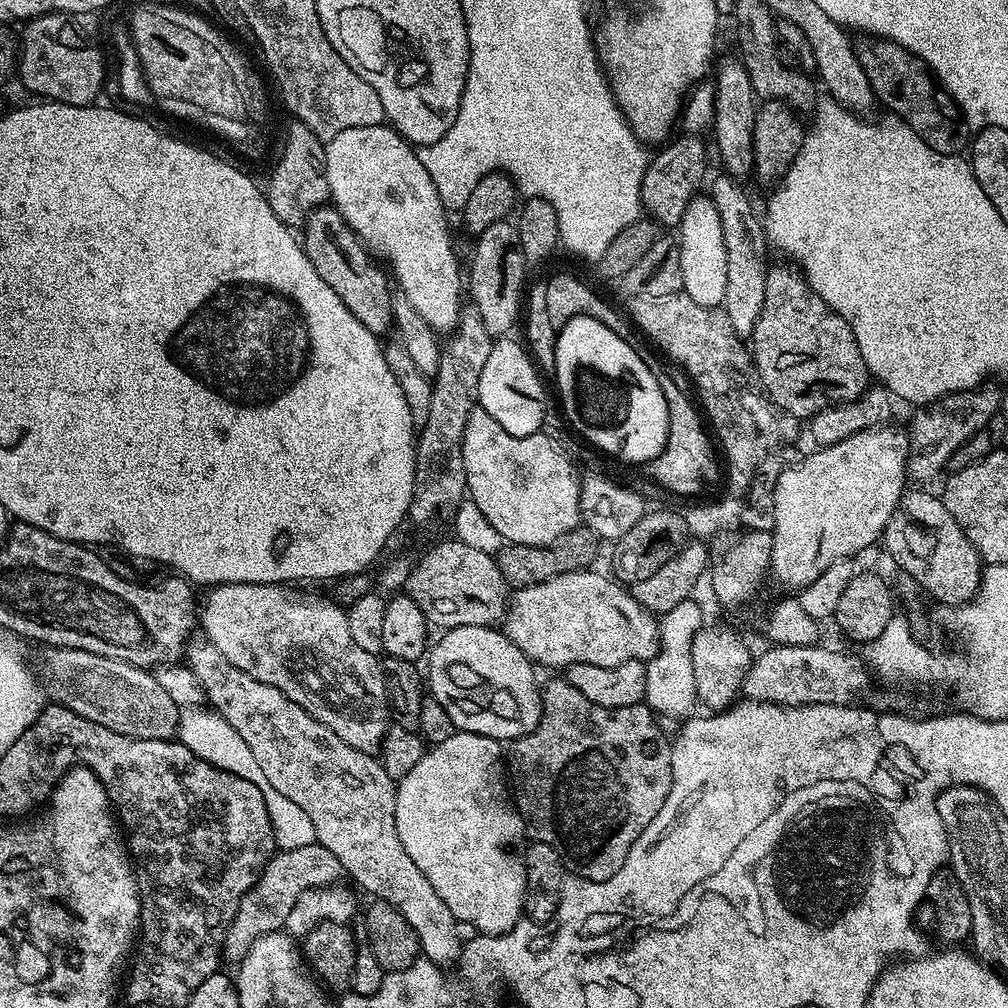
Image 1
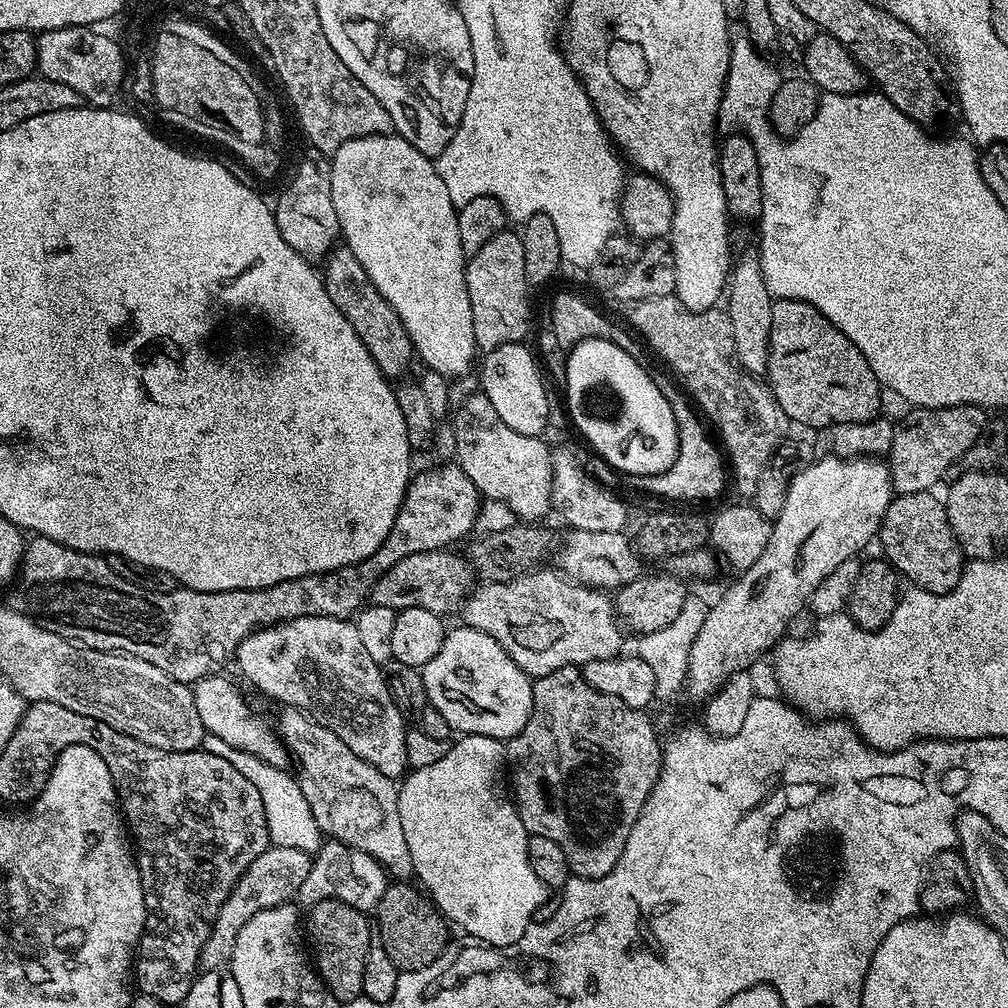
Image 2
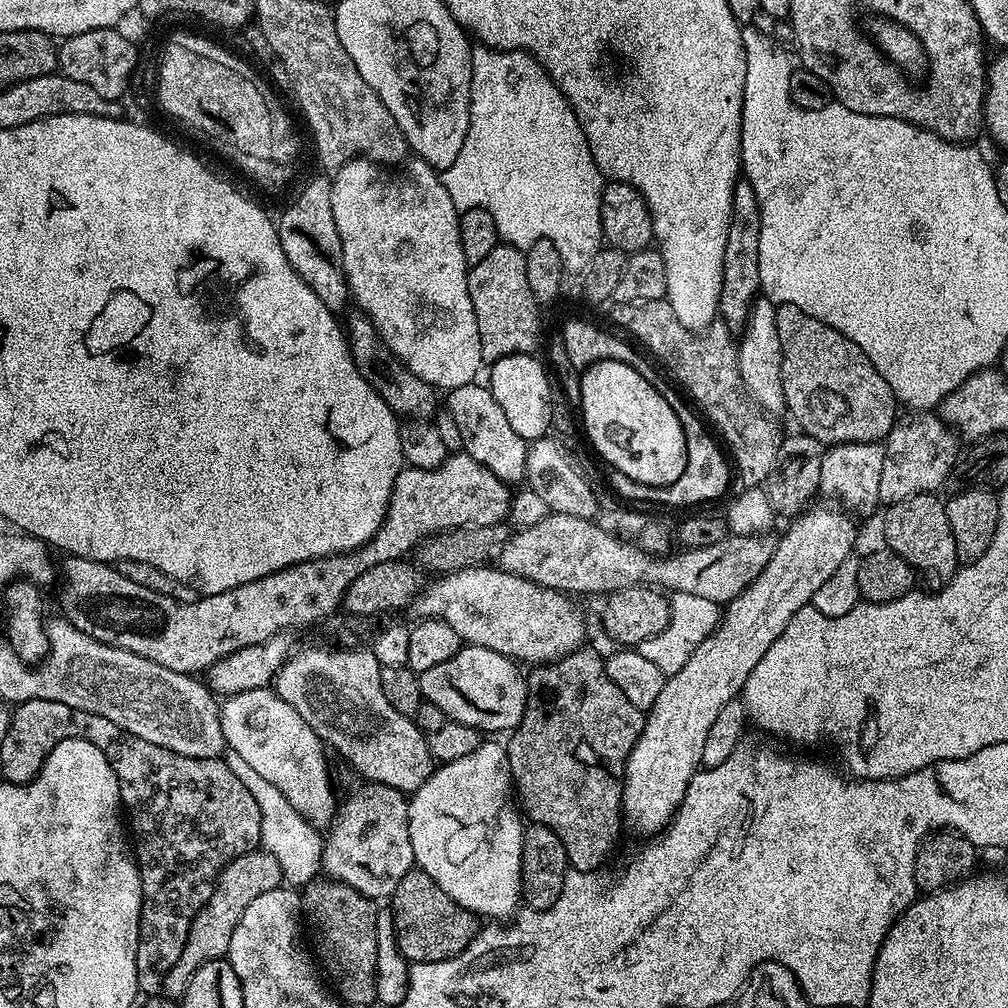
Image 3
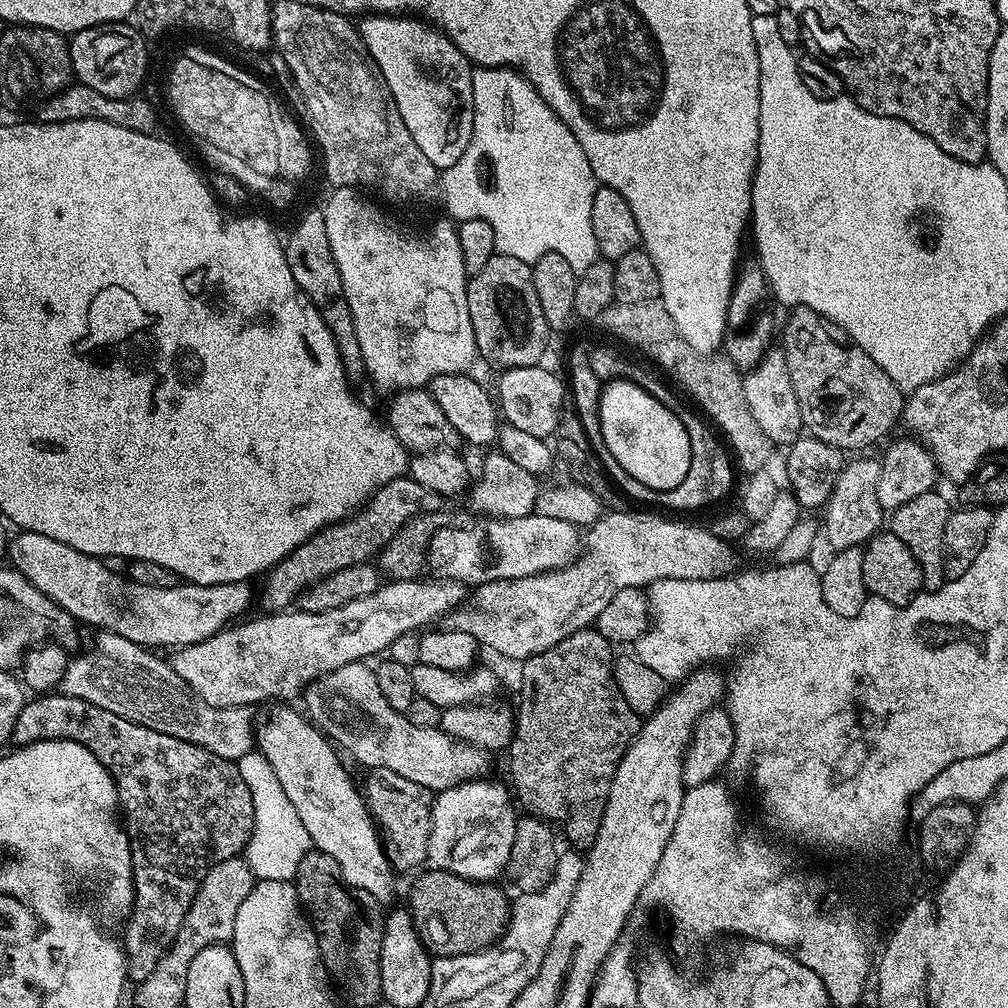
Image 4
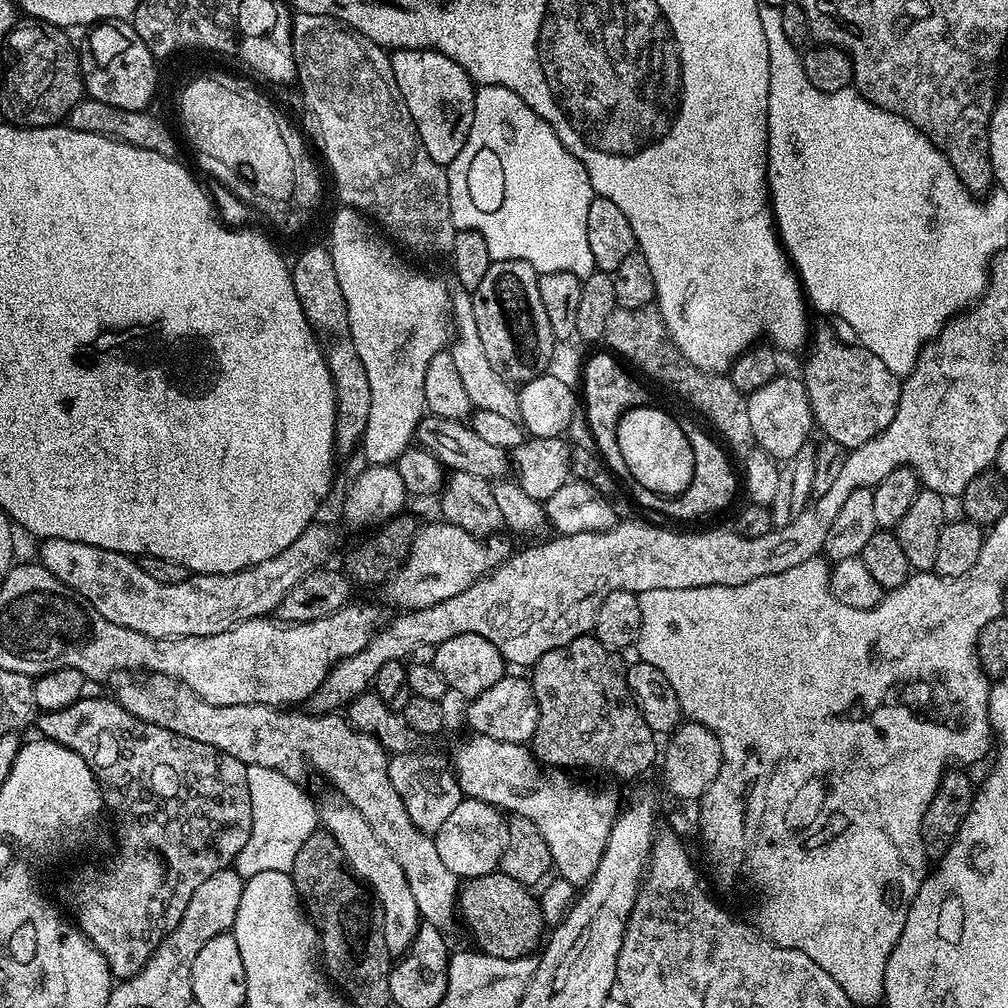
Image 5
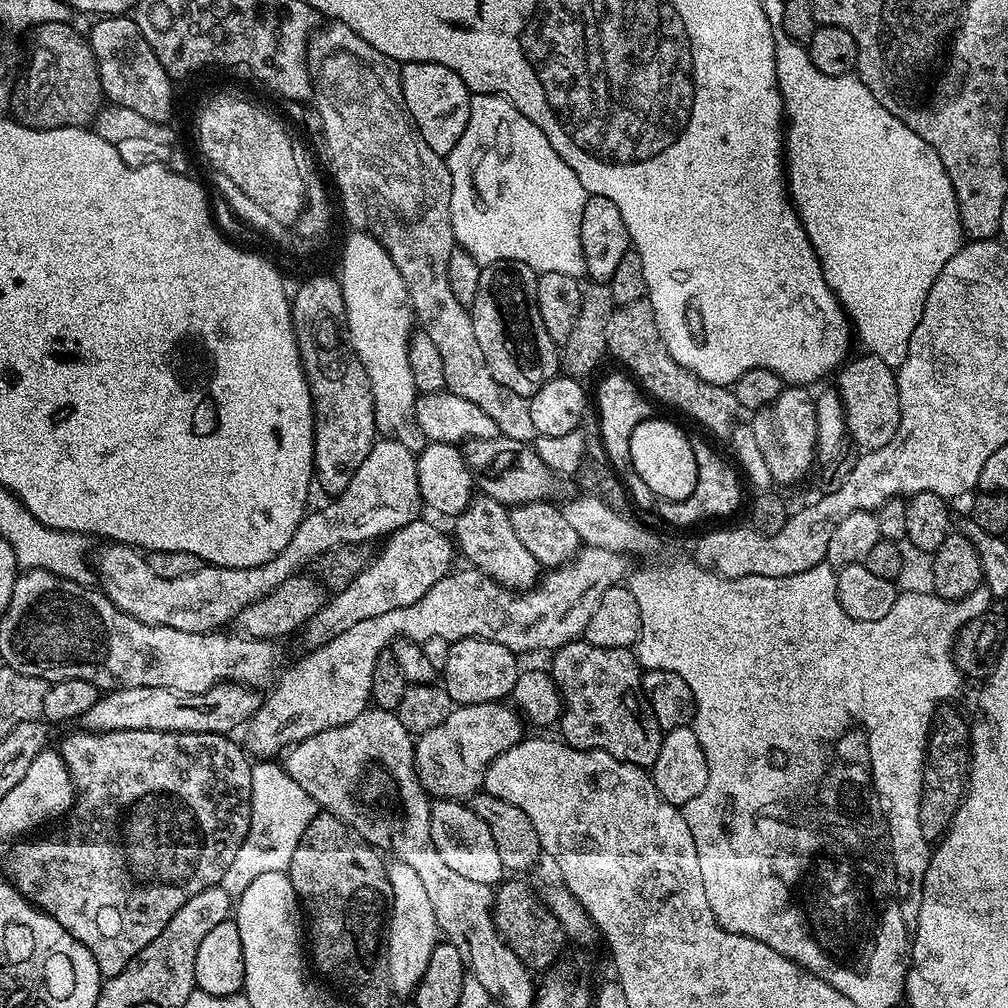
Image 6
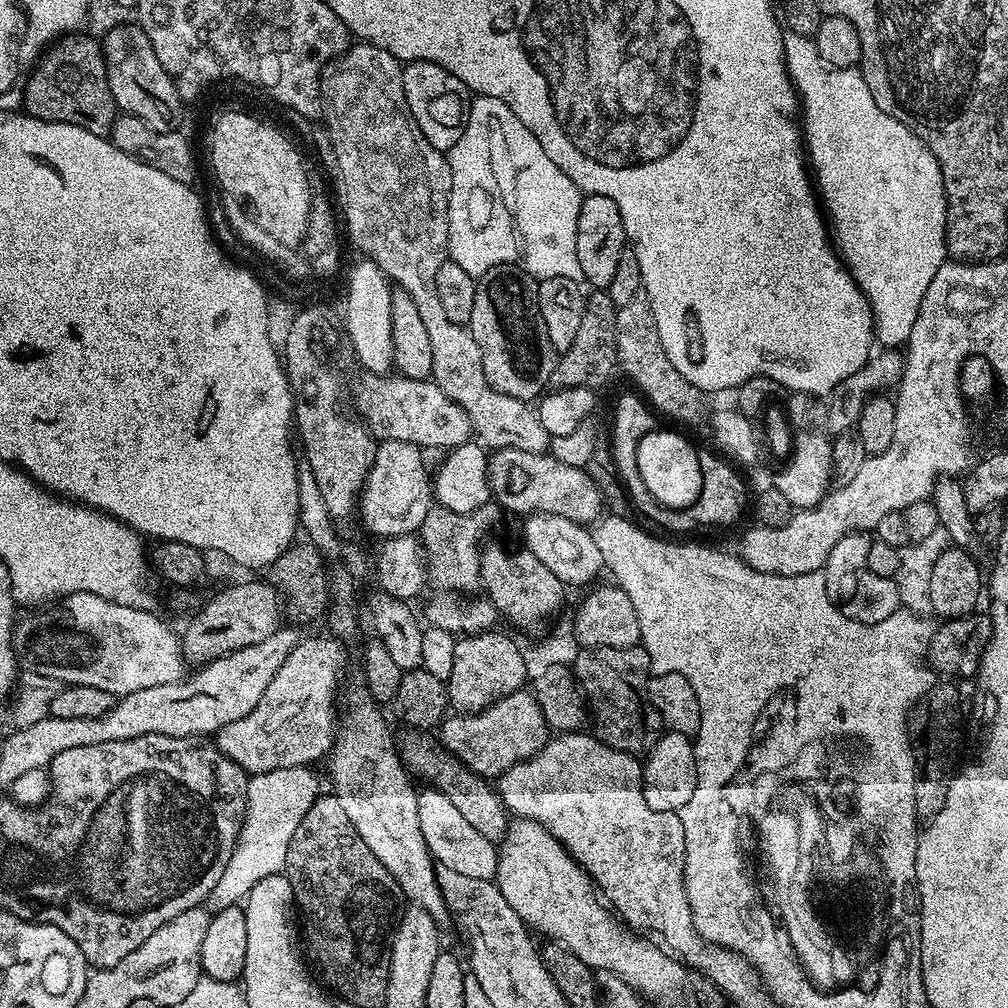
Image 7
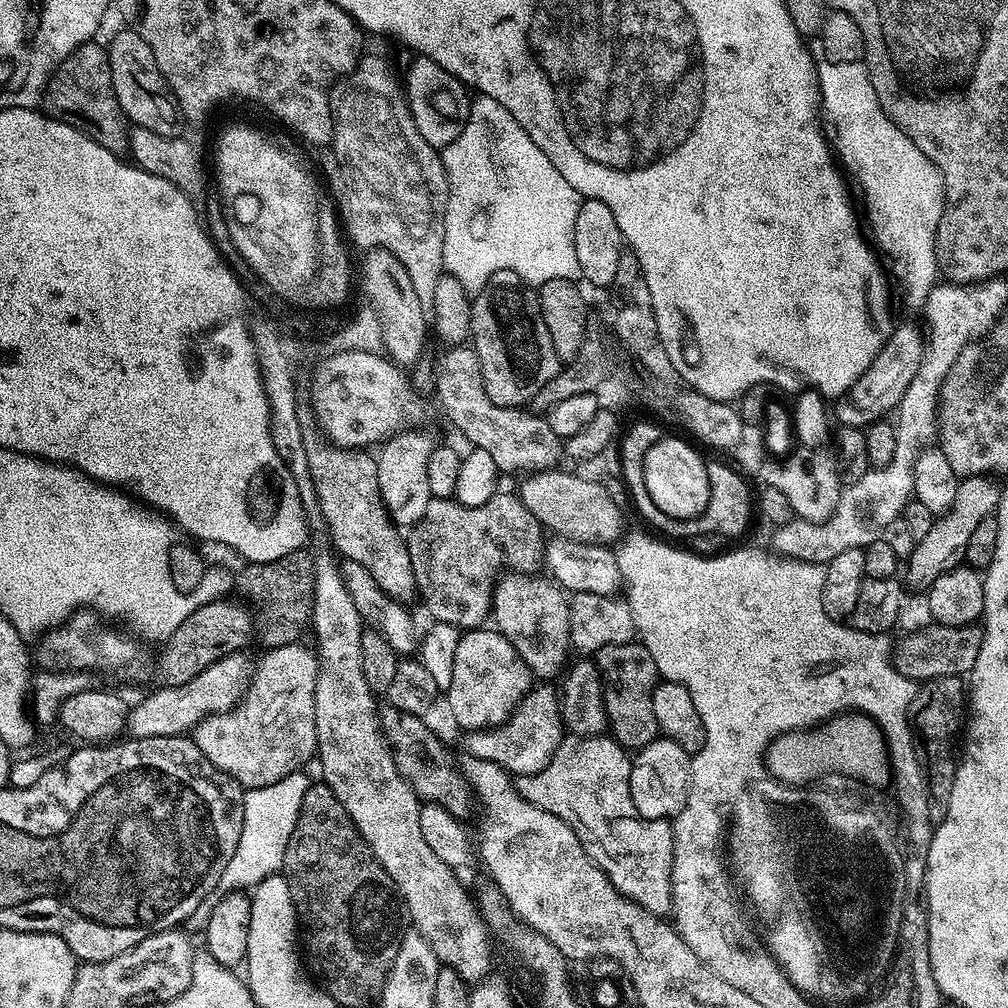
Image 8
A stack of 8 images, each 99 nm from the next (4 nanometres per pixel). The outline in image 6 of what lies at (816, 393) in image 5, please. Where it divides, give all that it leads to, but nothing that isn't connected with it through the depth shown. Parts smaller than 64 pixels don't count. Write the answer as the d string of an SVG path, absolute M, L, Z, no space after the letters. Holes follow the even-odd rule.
M863 354L855 360L849 359L839 369L838 391L844 404L844 427L850 440L861 444L861 449L871 450L886 446L898 430L900 421L900 399L896 385L896 372L882 358Z

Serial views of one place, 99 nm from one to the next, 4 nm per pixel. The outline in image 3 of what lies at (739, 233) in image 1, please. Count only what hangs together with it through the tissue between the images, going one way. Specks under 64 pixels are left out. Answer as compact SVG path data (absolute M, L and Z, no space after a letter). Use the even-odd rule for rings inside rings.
M757 298L752 302L748 321L736 345L738 358L738 374L742 378L748 394L760 408L769 414L785 411L782 394L782 342L778 338L778 322L776 321L777 305L768 300Z

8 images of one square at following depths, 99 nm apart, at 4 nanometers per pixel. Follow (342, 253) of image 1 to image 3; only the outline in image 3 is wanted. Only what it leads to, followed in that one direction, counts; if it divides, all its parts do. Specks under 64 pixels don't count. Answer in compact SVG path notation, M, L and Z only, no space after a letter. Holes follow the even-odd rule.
M359 310L349 311L348 324L346 320L346 335L348 337L348 346L352 350L352 357L366 382L374 386L376 393L390 406L390 410L396 413L397 417L407 418L408 420L428 420L435 417L438 411L436 405L437 389L432 385L422 382L418 374L412 371L400 361L395 354L391 352L380 335L376 333L376 327L370 322L370 318Z

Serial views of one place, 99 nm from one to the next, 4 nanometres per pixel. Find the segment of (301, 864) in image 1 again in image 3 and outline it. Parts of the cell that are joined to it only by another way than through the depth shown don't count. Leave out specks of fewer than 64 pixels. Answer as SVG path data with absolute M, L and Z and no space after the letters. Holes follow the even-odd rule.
M259 848L246 855L238 855L220 871L216 880L215 890L194 918L190 926L190 934L182 955L164 979L163 995L169 1000L179 1001L186 994L188 983L194 973L204 965L206 961L223 959L229 950L230 940L233 938L234 927L242 918L242 914L261 894L279 887L283 883L281 867L278 860L272 854Z

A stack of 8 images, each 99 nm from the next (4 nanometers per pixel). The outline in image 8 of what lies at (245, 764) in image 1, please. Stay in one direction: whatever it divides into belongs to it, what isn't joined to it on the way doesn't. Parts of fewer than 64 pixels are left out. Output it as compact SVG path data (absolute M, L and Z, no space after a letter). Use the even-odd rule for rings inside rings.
M304 770L291 772L278 782L270 782L270 786L245 791L242 834L234 855L230 857L230 862L226 862L226 870L222 870L222 878L218 878L214 886L211 895L213 901L221 900L229 892L251 890L267 876L275 876L283 869L286 846L294 834L302 798L310 783L306 773Z

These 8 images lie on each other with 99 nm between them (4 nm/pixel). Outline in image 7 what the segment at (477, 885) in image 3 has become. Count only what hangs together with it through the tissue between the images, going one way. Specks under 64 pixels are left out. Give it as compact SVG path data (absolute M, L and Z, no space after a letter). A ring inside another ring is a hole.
M428 786L418 795L418 822L422 830L422 838L430 850L432 859L441 868L455 870L457 874L467 874L470 878L482 878L492 880L496 875L496 861L498 848L493 841L482 838L466 817L446 798L446 794L437 792L435 788Z

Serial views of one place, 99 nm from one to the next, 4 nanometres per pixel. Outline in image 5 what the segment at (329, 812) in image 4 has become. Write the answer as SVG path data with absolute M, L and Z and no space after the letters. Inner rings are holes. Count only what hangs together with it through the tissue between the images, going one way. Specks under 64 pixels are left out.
M331 795L323 803L319 803L319 823L338 842L349 869L373 892L383 910L383 933L388 952L393 956L403 955L416 936L420 915L402 866L398 865L394 854L386 849L385 844L374 834L374 830L370 829L362 814L350 806L343 797Z

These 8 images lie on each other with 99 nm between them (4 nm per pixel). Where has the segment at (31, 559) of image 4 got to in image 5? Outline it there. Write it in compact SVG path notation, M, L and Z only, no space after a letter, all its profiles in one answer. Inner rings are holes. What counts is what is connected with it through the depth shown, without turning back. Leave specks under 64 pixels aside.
M309 523L302 530L302 534L298 534L298 538L294 538L294 542L286 546L286 550L274 554L274 558L266 558L266 562L258 562L254 566L230 574L192 574L186 582L177 584L157 582L156 579L150 578L150 574L146 574L146 570L142 570L139 563L126 554L102 550L86 542L70 542L66 538L44 540L38 560L46 570L50 570L50 574L54 574L54 578L58 578L58 582L71 588L85 604L98 610L102 618L118 626L138 630L159 640L175 636L209 636L222 634L222 630L230 630L234 625L247 620L258 620L275 613L284 595L294 586L298 586L298 582L306 578L306 574L310 574L315 568L325 567L327 560L324 559L332 552L332 536L328 533L327 526L320 523Z

